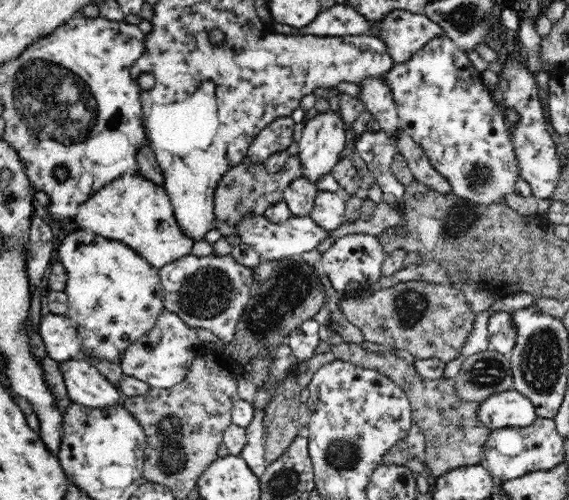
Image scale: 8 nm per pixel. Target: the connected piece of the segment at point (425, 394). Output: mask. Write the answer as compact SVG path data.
M320 340L315 348L315 355L330 351L335 359L377 370L401 386L410 401L412 420L421 428L426 438L423 460L428 474L437 478L461 467L483 464L484 446L492 430L478 419L481 403L463 401L463 398L457 395L453 378L445 376L435 380L423 378L413 365L402 358L394 355L371 354L361 348L360 344L355 343L343 342L333 346L333 344L329 344L328 340Z

